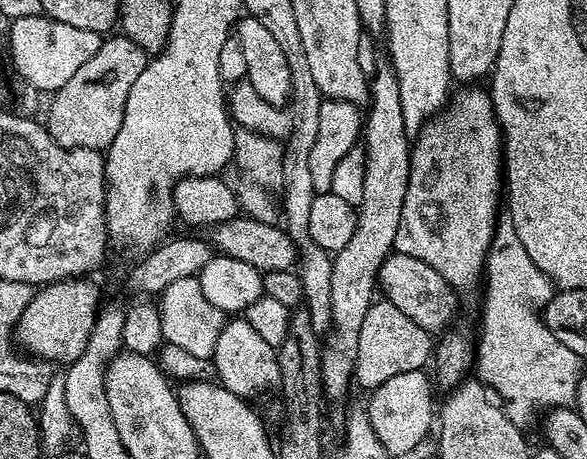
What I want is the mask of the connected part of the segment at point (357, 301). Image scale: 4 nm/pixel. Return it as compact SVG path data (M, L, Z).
M382 64L377 71L372 71L369 96L367 113L363 118L363 149L365 152L363 196L356 207L355 236L351 236L349 243L332 255L331 320L333 325L327 334L329 340L324 341L321 351L321 385L326 399L341 398L348 392L349 385L351 387L354 385L353 369L357 363L357 353L359 352L359 331L363 329L363 320L367 320L367 312L375 301L373 290L375 294L379 286L377 274L381 271L381 266L386 258L394 253L395 232L399 232L399 216L403 216L403 196L407 196L407 184L409 183L411 136L403 128L403 104L399 101L399 80L392 66Z

